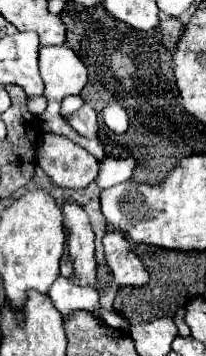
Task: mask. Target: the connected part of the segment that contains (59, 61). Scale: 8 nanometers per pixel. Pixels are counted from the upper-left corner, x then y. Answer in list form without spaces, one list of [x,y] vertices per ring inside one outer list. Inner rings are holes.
[[[60,44],[60,46],[42,46],[40,48],[40,74],[42,74],[42,80],[46,84],[44,88],[44,96],[48,100],[48,108],[46,112],[40,116],[42,118],[42,130],[44,132],[54,132],[54,134],[69,138],[76,144],[82,146],[88,150],[97,160],[101,160],[105,156],[104,147],[100,140],[87,139],[80,136],[75,130],[72,130],[64,118],[60,116],[60,102],[62,98],[70,96],[70,94],[80,94],[80,90],[86,86],[86,80],[88,80],[88,70],[86,66],[82,64],[82,60],[66,46],[66,44]]]

